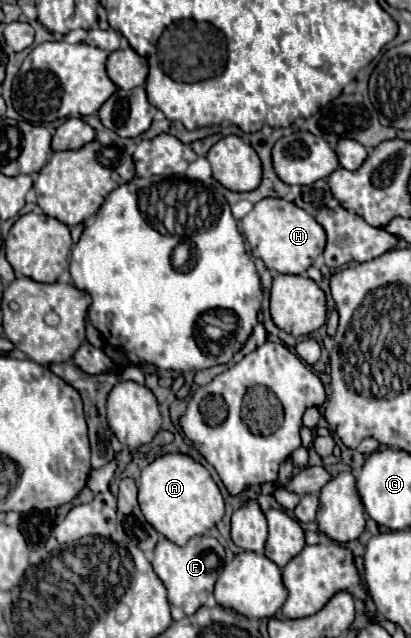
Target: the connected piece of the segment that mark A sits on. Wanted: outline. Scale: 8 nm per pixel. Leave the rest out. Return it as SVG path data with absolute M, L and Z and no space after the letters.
M168 453L142 469L138 479L138 503L152 527L176 545L212 529L224 515L222 493L204 465L184 453Z

